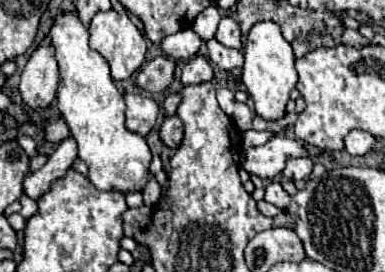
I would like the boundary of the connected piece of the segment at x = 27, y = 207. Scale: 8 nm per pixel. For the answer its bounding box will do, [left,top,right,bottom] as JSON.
[19,192,37,218]

